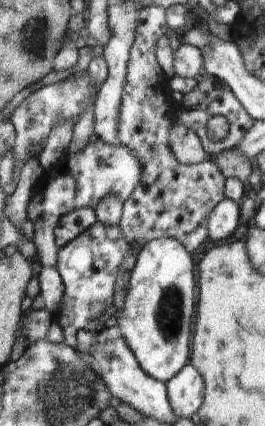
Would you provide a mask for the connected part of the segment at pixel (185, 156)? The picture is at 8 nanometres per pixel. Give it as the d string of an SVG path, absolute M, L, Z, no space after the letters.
M173 126L170 135L174 156L182 164L195 165L206 161L207 152L202 148L198 135L186 126Z

